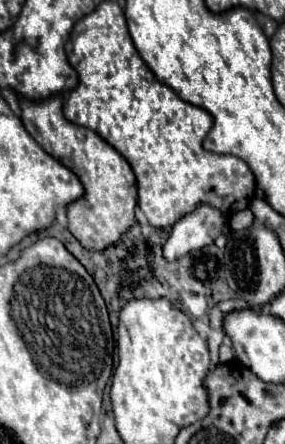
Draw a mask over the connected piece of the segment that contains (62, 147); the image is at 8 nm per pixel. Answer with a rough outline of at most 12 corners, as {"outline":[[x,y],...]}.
{"outline":[[61,95],[19,99],[23,125],[85,195],[69,231],[105,251],[135,223],[137,179]]}

